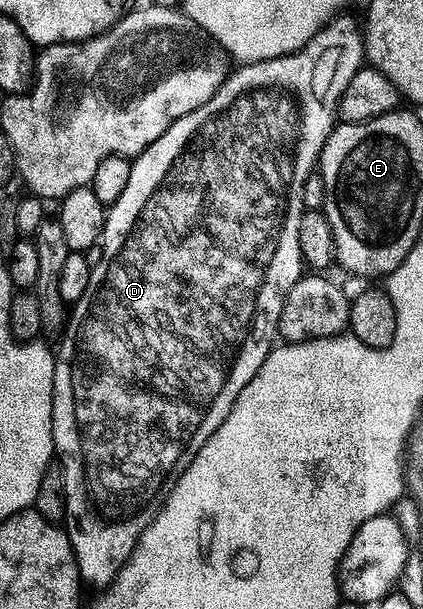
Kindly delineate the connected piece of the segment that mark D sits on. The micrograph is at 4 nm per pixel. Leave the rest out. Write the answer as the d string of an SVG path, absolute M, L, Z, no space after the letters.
M336 17L332 19L317 34L310 36L307 42L303 44L302 51L296 51L294 55L282 55L269 61L249 63L240 66L238 68L240 71L235 72L234 70L219 86L217 93L213 93L213 97L209 97L209 101L205 101L205 105L201 105L197 109L193 109L193 113L185 113L185 117L173 121L173 125L169 125L169 129L165 129L165 133L161 133L161 137L157 137L157 141L153 141L153 145L149 145L142 153L134 156L131 172L129 173L129 181L125 184L125 190L122 191L121 197L117 197L115 203L110 204L107 211L107 220L103 222L103 237L101 240L103 252L97 261L97 267L91 269L89 285L85 288L85 293L70 308L69 318L66 320L65 330L62 332L62 334L64 333L63 344L60 345L59 351L57 347L55 372L53 373L53 425L51 428L53 429L57 463L63 473L63 494L67 496L65 530L69 541L73 545L79 578L84 584L92 583L93 586L99 587L98 589L105 589L117 577L117 573L127 564L128 557L133 553L133 549L139 540L139 534L151 524L155 514L163 508L163 503L167 500L167 494L173 489L173 485L181 477L181 473L185 473L185 469L191 464L193 457L197 457L201 445L205 445L205 441L209 441L211 434L223 424L229 409L233 409L233 401L237 401L237 393L241 393L241 389L245 389L245 385L249 385L249 381L253 381L257 369L261 369L265 357L276 342L279 318L281 317L281 309L285 305L285 297L289 293L289 289L293 289L293 285L305 271L303 254L299 244L299 226L305 210L303 206L303 186L306 185L308 177L316 170L319 155L323 151L323 143L331 135L332 127L336 126L337 106L341 93L345 91L345 85L349 85L349 81L353 81L355 72L364 66L365 63L360 24L358 22L355 24L353 20L347 18Z

